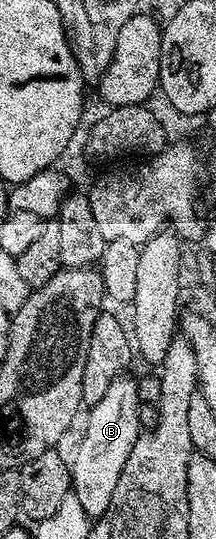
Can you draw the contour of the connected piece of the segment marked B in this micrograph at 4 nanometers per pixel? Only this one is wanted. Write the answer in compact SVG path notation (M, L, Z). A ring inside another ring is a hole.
M130 376L113 380L105 396L90 407L84 438L79 442L75 458L69 462L71 489L77 500L81 500L81 508L85 508L88 518L98 520L109 508L121 468L125 468L125 460L129 460L129 452L133 452L133 444L137 444L140 433L138 384Z

